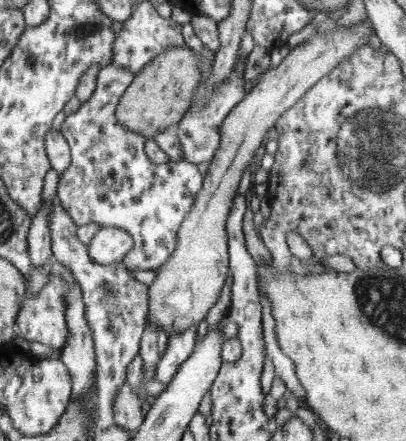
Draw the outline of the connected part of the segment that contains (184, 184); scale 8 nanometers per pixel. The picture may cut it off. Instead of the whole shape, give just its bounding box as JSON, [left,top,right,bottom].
[56,65,203,271]

